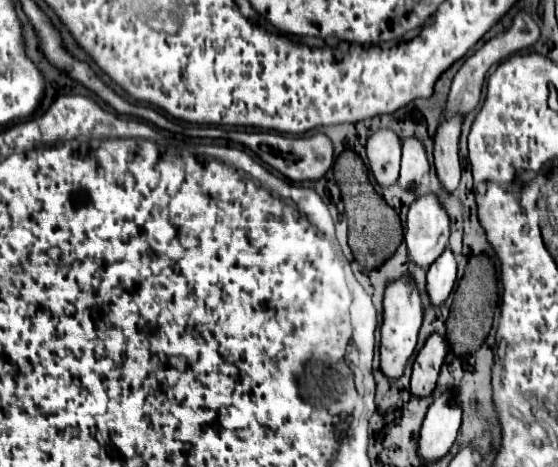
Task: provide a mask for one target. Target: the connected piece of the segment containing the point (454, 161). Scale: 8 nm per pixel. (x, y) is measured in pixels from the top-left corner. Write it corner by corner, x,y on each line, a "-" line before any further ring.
450,115
444,119
434,137
434,165
438,179
452,193
460,181
460,159
458,159
458,139
462,127
462,115

